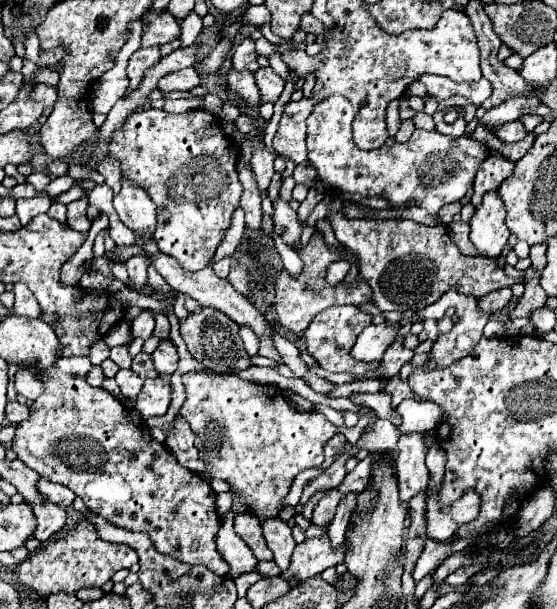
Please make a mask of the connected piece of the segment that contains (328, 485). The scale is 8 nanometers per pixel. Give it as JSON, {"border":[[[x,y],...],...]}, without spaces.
{"border":[[[349,445],[347,449],[345,449],[345,453],[325,471],[325,473],[321,473],[319,477],[315,477],[313,481],[309,481],[307,485],[305,485],[305,489],[303,489],[303,495],[301,495],[301,505],[305,505],[307,503],[307,499],[315,493],[315,491],[323,491],[323,489],[333,489],[333,487],[337,487],[337,485],[341,485],[341,481],[345,479],[345,475],[347,475],[347,471],[345,471],[345,463],[351,459],[351,457],[355,457],[355,449],[353,449],[353,445]]]}

